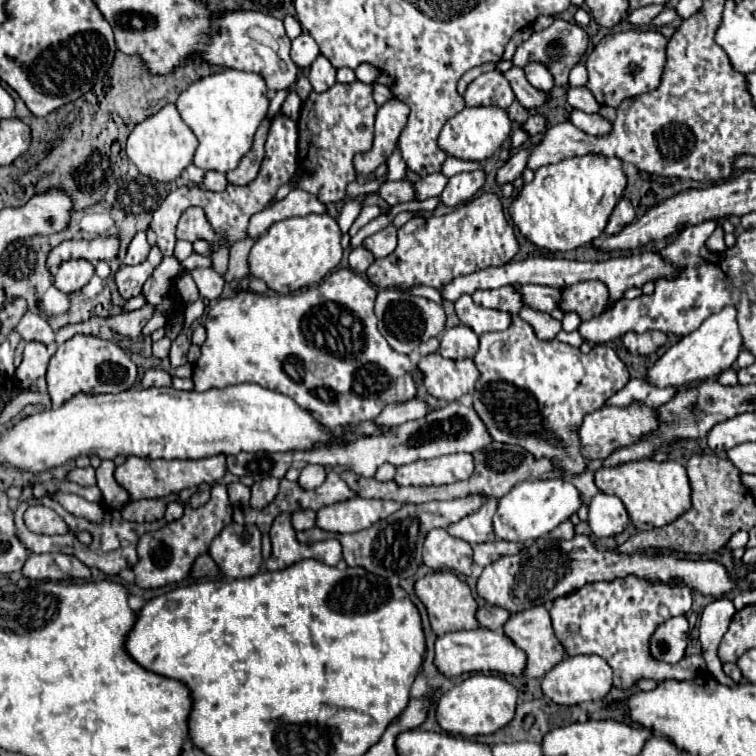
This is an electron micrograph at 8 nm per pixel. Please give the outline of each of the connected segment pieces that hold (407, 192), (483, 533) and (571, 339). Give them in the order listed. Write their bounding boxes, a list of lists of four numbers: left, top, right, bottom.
[[379,181,415,205],[447,499,497,545],[557,331,583,347]]

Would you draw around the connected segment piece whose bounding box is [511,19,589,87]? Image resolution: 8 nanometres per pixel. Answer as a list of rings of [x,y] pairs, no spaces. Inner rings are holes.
[[[555,19],[555,21],[551,23],[551,27],[547,27],[547,29],[543,29],[543,31],[535,31],[527,41],[523,41],[523,43],[517,47],[511,63],[513,63],[515,67],[525,67],[525,65],[531,63],[531,61],[543,63],[543,65],[551,71],[555,85],[557,85],[557,87],[563,87],[563,85],[567,85],[569,71],[571,71],[571,69],[581,61],[581,57],[585,55],[587,43],[589,43],[587,33],[585,33],[577,23],[569,23],[569,21],[565,21],[565,19]]]

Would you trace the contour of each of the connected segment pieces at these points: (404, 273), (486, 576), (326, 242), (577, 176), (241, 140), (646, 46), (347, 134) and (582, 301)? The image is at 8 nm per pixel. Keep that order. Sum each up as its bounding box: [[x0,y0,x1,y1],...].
[[367,193,517,291],[477,535,735,613],[249,215,343,293],[509,155,627,251],[177,69,269,171],[585,27,669,109],[295,81,377,203],[559,281,609,321]]

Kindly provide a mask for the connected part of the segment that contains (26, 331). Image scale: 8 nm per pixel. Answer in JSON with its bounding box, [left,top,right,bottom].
[17,313,55,345]

